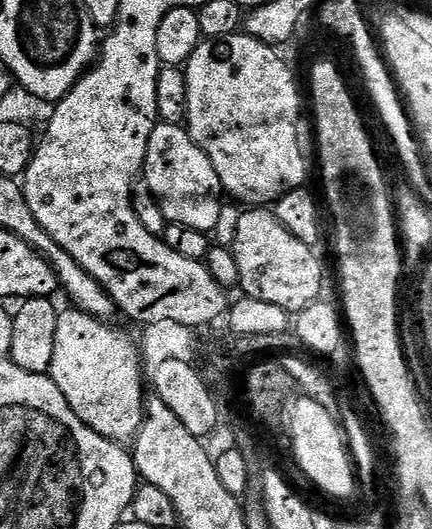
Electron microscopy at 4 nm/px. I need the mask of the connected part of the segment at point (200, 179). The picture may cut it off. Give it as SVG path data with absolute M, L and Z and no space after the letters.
M162 122L148 140L144 184L160 204L167 223L175 222L188 228L214 232L224 205L224 191L212 160L192 140L185 125L173 126Z

